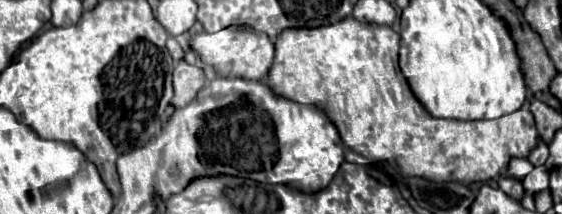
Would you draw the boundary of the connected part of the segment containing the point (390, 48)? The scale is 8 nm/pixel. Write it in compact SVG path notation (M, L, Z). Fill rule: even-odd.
M345 17L335 25L319 29L285 29L281 37L275 39L275 63L269 71L267 85L281 97L325 111L325 115L339 129L341 139L349 149L367 159L391 163L391 167L395 167L403 177L459 181L469 185L507 175L509 161L513 157L529 157L529 153L539 143L539 133L529 107L521 107L493 121L455 121L431 117L421 101L413 95L407 79L401 75L397 63L399 43L401 37L391 27L365 25L355 21L353 17Z

